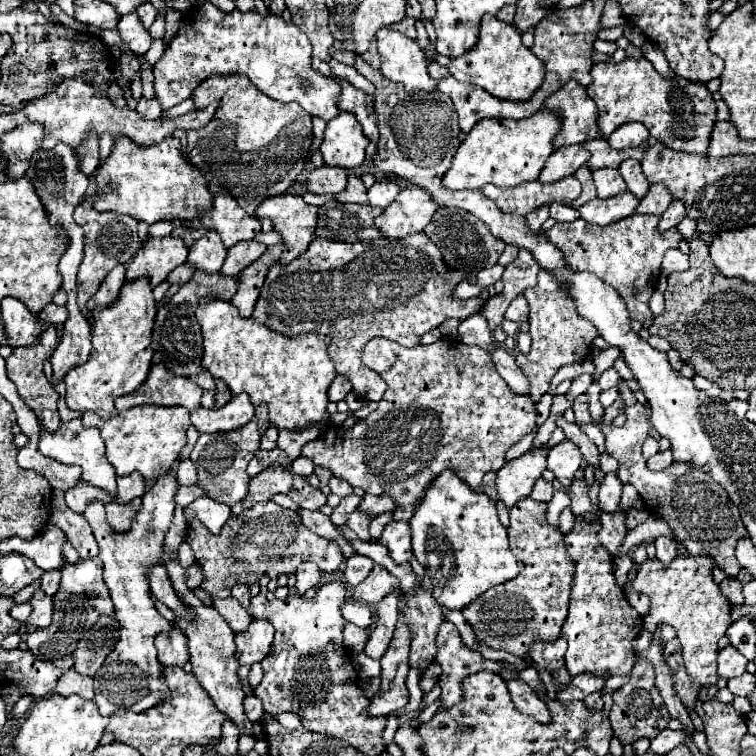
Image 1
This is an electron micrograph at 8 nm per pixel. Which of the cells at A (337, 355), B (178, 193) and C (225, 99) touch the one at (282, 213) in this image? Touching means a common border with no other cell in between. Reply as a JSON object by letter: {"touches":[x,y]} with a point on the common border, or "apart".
{"A":{"touches":[302,253]},"B":"apart","C":{"touches":[266,199]}}

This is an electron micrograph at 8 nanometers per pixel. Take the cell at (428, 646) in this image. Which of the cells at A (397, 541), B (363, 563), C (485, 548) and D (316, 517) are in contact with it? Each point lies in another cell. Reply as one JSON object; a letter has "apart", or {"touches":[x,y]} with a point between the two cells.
{"A":{"touches":[388,554]},"B":{"touches":[367,557]},"C":{"touches":[431,593]},"D":{"touches":[349,541]}}

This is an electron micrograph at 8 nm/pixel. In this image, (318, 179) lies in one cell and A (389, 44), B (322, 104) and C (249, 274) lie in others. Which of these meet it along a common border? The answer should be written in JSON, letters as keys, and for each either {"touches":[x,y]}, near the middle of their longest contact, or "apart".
{"A":"apart","B":"apart","C":"apart"}

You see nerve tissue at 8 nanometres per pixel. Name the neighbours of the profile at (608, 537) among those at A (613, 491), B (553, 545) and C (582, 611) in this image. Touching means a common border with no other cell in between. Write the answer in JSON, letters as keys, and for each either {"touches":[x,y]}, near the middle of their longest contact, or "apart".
{"A":{"touches":[610,512]},"B":"apart","C":{"touches":[599,540]}}

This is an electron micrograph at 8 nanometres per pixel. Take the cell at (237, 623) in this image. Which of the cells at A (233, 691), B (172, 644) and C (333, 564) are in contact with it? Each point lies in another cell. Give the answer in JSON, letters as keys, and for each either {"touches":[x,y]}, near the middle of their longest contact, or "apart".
{"A":{"touches":[223,618]},"B":"apart","C":{"touches":[221,598]}}

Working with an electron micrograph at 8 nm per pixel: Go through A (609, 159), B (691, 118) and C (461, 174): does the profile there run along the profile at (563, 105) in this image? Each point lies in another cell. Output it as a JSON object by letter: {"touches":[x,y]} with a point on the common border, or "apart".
{"A":{"touches":[590,139]},"B":{"touches":[595,105]},"C":{"touches":[560,123]}}

